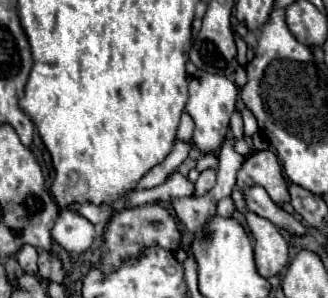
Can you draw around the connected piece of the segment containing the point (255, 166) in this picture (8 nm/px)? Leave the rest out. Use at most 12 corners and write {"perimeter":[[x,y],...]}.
{"perimeter":[[272,150],[254,152],[238,188],[260,184],[276,204],[290,200]]}

